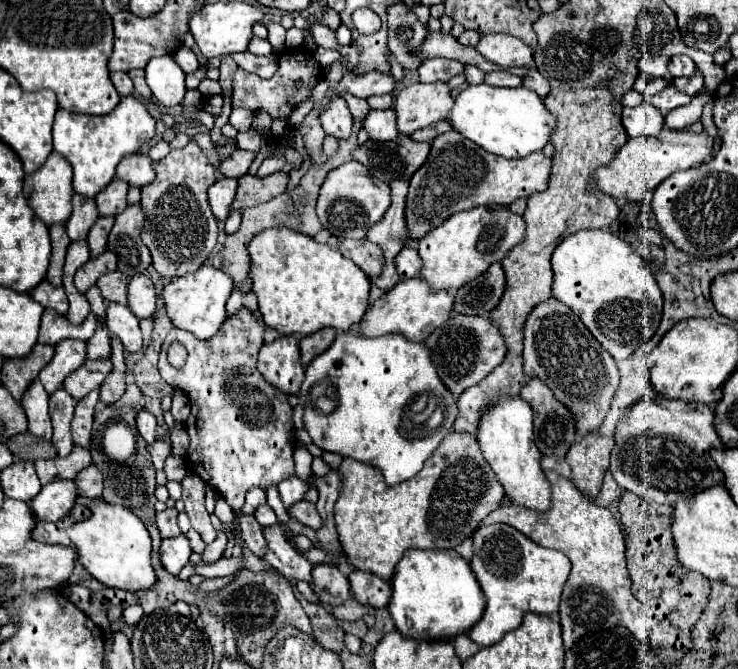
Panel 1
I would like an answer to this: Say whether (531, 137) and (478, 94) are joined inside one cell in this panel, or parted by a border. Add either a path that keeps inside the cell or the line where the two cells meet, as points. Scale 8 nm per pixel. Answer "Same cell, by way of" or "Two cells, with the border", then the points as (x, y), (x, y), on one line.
Same cell, by way of (509, 106)

